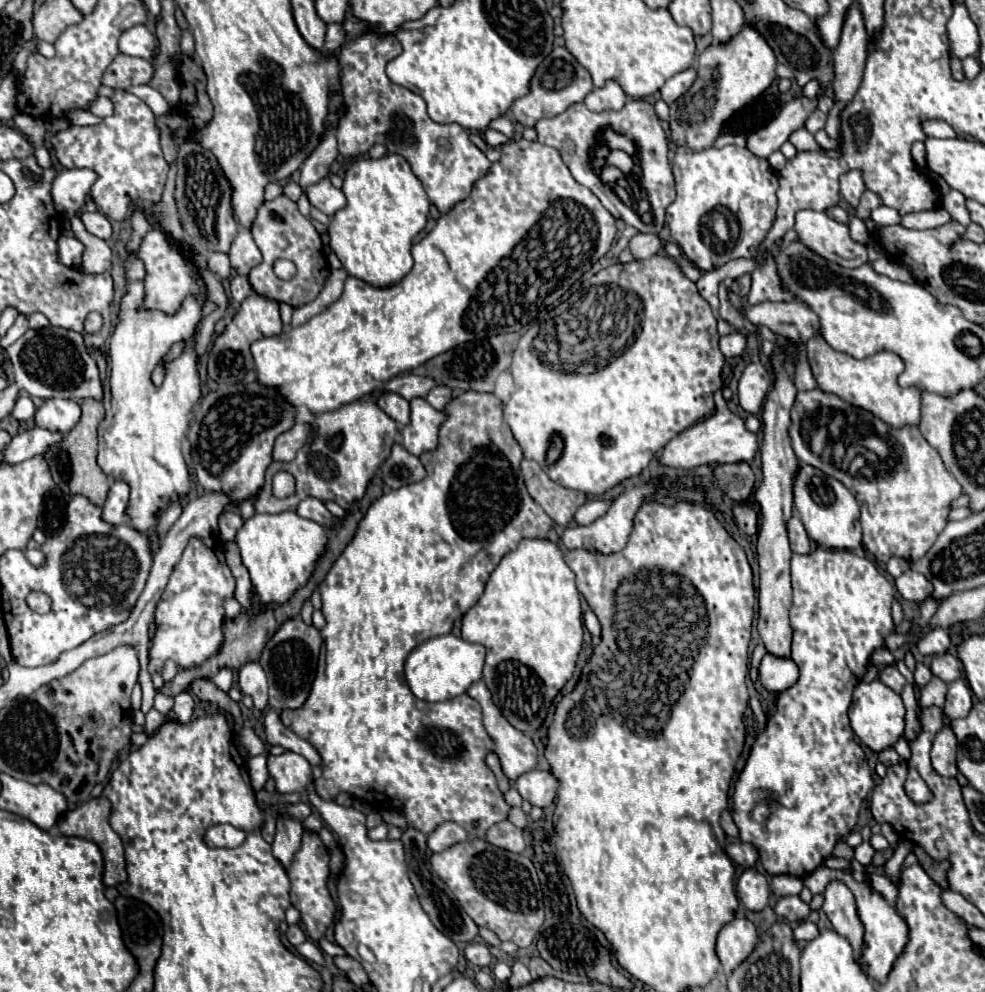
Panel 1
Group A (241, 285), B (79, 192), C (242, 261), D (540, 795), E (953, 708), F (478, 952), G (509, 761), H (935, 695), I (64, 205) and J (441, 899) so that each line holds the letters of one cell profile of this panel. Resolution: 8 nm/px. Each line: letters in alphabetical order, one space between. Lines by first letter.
A
B I
C
D
E
F
G
H
J

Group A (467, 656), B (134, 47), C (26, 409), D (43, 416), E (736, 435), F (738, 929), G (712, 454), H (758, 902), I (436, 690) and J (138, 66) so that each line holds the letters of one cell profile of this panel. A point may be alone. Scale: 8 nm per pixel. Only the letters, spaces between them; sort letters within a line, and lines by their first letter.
A I
B
C
D
E G
F
H
J

